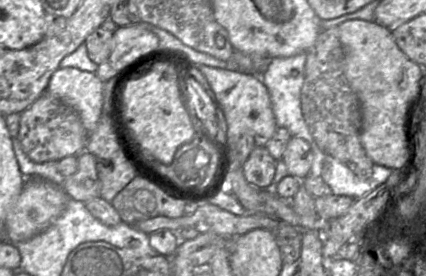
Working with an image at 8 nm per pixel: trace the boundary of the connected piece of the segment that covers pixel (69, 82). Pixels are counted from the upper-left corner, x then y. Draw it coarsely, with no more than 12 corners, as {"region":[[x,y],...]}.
{"region":[[67,67],[46,92],[75,110],[91,133],[102,115],[96,73]]}

